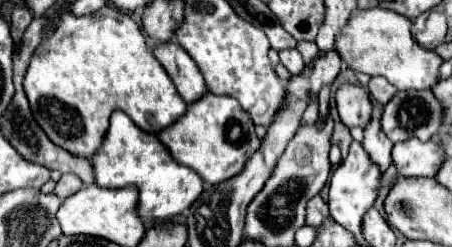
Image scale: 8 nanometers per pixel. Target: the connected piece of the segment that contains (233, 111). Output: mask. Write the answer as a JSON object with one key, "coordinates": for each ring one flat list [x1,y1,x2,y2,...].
{"coordinates":[[206,94,202,100,188,106,178,122,158,134,158,140,170,150,174,160,198,172,208,186,216,186,236,176,248,162,248,156,260,150,260,140,248,112,244,112,234,98,214,94]]}

